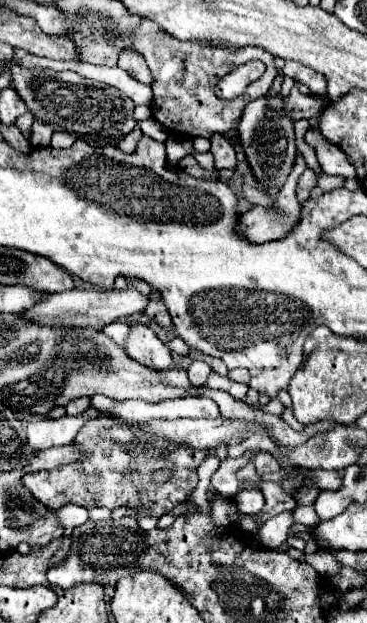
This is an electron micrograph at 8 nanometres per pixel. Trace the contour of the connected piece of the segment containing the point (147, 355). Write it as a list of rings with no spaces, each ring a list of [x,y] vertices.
[[[133,323],[127,339],[127,355],[141,365],[149,365],[149,369],[171,369],[173,359],[171,351],[159,341],[159,337],[147,327]]]

